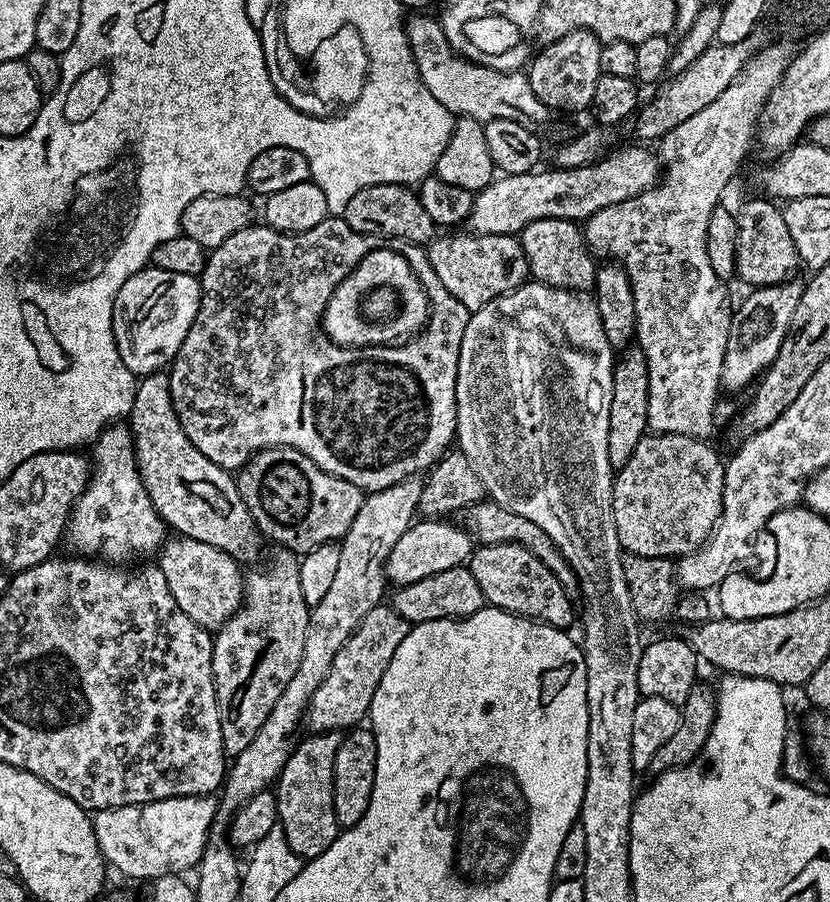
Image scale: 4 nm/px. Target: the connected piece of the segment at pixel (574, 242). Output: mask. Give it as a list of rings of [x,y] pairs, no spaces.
[[[542,218],[538,222],[530,222],[530,226],[518,233],[518,239],[533,281],[581,294],[591,293],[595,289],[598,264],[584,242],[582,228],[577,221]]]

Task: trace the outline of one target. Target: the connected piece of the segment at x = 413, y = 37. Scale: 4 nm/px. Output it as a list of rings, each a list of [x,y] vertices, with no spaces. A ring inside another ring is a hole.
[[[428,14],[409,15],[404,29],[426,90],[430,90],[430,94],[434,94],[434,98],[438,98],[438,102],[442,102],[453,117],[469,116],[481,122],[510,118],[510,122],[522,122],[529,126],[547,122],[550,110],[540,101],[538,94],[534,94],[523,71],[499,72],[465,58],[450,46],[439,19],[435,15],[424,15]]]

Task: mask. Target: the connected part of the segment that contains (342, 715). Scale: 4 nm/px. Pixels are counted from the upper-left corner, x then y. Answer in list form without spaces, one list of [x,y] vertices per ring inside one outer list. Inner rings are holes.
[[[384,602],[362,618],[354,634],[342,650],[338,650],[330,674],[326,674],[322,686],[314,690],[314,698],[308,704],[306,724],[312,727],[313,733],[348,730],[359,725],[363,716],[365,719],[369,715],[374,690],[378,690],[378,682],[382,682],[382,674],[386,674],[386,666],[390,666],[390,658],[394,658],[394,650],[398,650],[402,638],[406,638],[409,627],[408,621]]]

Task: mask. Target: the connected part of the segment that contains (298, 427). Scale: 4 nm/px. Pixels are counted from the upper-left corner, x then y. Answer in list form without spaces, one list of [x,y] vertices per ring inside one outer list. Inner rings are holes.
[[[329,215],[327,220],[318,222],[305,232],[279,232],[269,228],[263,222],[253,222],[247,228],[238,230],[238,234],[230,234],[222,246],[211,249],[204,261],[204,270],[200,273],[200,305],[198,314],[186,334],[186,342],[172,359],[168,381],[174,408],[182,422],[182,430],[186,430],[186,438],[210,458],[218,466],[229,470],[239,470],[247,464],[254,452],[261,452],[264,448],[293,448],[306,458],[310,458],[324,472],[334,474],[346,482],[354,482],[354,486],[363,488],[365,493],[377,492],[386,486],[394,486],[398,482],[409,478],[419,477],[427,473],[432,465],[453,447],[456,438],[456,379],[458,378],[458,358],[462,350],[462,334],[466,334],[470,310],[442,286],[438,274],[434,274],[434,266],[430,266],[427,251],[421,245],[406,242],[402,239],[390,239],[386,247],[394,250],[406,260],[420,279],[420,284],[428,296],[428,323],[415,336],[394,344],[373,344],[371,348],[344,348],[334,344],[327,338],[322,338],[318,329],[322,324],[324,308],[334,290],[347,278],[354,266],[366,258],[366,254],[381,247],[381,237],[356,232],[341,217]]]

